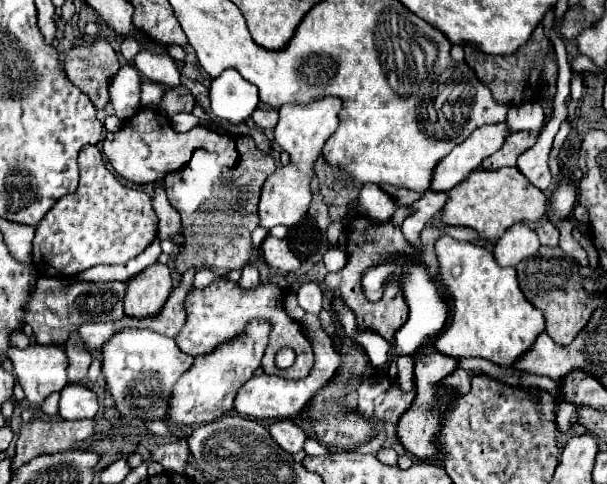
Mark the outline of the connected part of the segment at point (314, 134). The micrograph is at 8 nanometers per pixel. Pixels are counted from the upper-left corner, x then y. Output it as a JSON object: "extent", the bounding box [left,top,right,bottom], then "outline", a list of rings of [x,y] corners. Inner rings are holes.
{"extent":[259,98,341,230],"outline":[[[323,98],[311,104],[285,104],[279,108],[279,122],[273,130],[275,142],[291,156],[291,166],[277,168],[263,184],[261,202],[259,202],[259,226],[271,230],[277,224],[295,226],[301,222],[303,214],[309,210],[311,204],[311,176],[313,176],[313,162],[321,156],[321,148],[325,140],[337,130],[341,112],[341,100],[337,98]]]}

